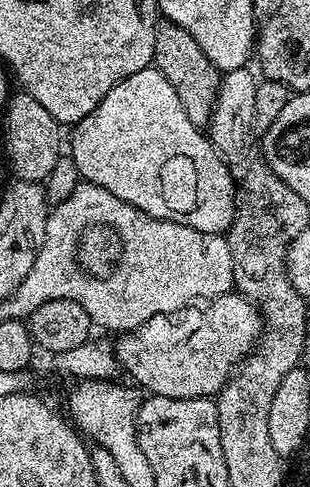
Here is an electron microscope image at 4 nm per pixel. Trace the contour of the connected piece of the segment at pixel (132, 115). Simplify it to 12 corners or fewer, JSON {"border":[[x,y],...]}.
{"border":[[158,70],[73,123],[81,181],[225,235],[236,178]]}

